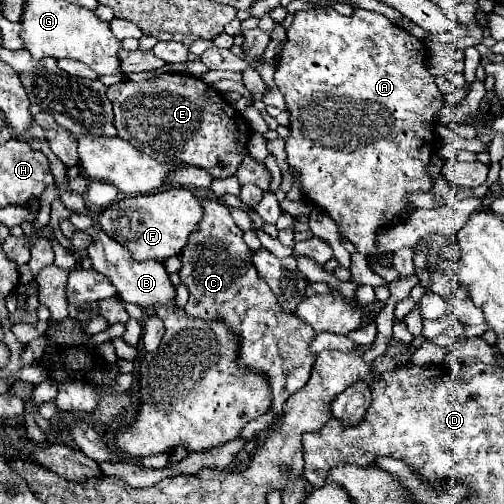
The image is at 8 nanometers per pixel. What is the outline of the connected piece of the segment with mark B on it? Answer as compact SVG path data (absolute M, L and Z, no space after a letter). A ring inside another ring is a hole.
M93 226L87 230L91 236L97 236L97 244L89 248L89 258L93 262L93 268L97 268L103 276L111 280L111 284L117 288L117 294L121 300L141 306L143 310L153 308L155 304L175 304L175 288L169 282L169 276L165 272L165 266L157 260L145 260L145 262L133 262L129 252L117 244L113 238L109 238L105 232L101 232L99 226Z

